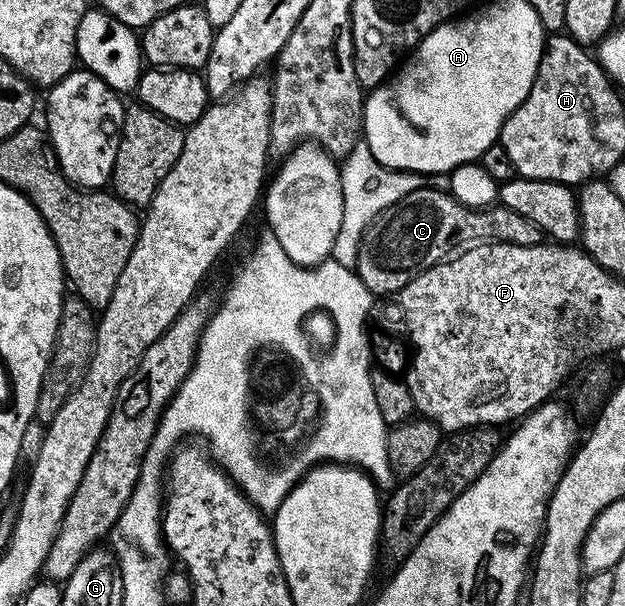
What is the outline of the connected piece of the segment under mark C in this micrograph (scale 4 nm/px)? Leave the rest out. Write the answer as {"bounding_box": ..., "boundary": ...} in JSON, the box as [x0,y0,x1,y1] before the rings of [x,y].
{"bounding_box":[356,186,544,298],"boundary":[[[423,186],[397,200],[391,208],[384,209],[366,227],[358,247],[356,271],[370,293],[385,298],[424,270],[442,263],[459,246],[470,246],[475,242],[536,246],[543,240],[544,233],[535,224],[528,222],[528,218],[520,218],[520,214],[512,210],[501,206],[481,210],[470,208],[462,205],[449,191]]]}

